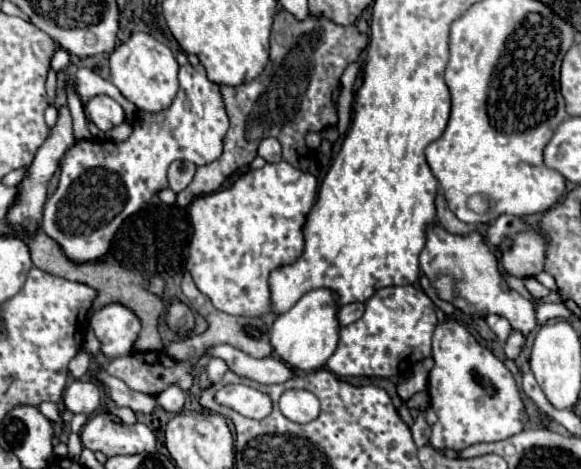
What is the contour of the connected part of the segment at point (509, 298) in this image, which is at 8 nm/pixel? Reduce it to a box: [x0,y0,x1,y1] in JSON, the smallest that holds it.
[419,225,535,337]

